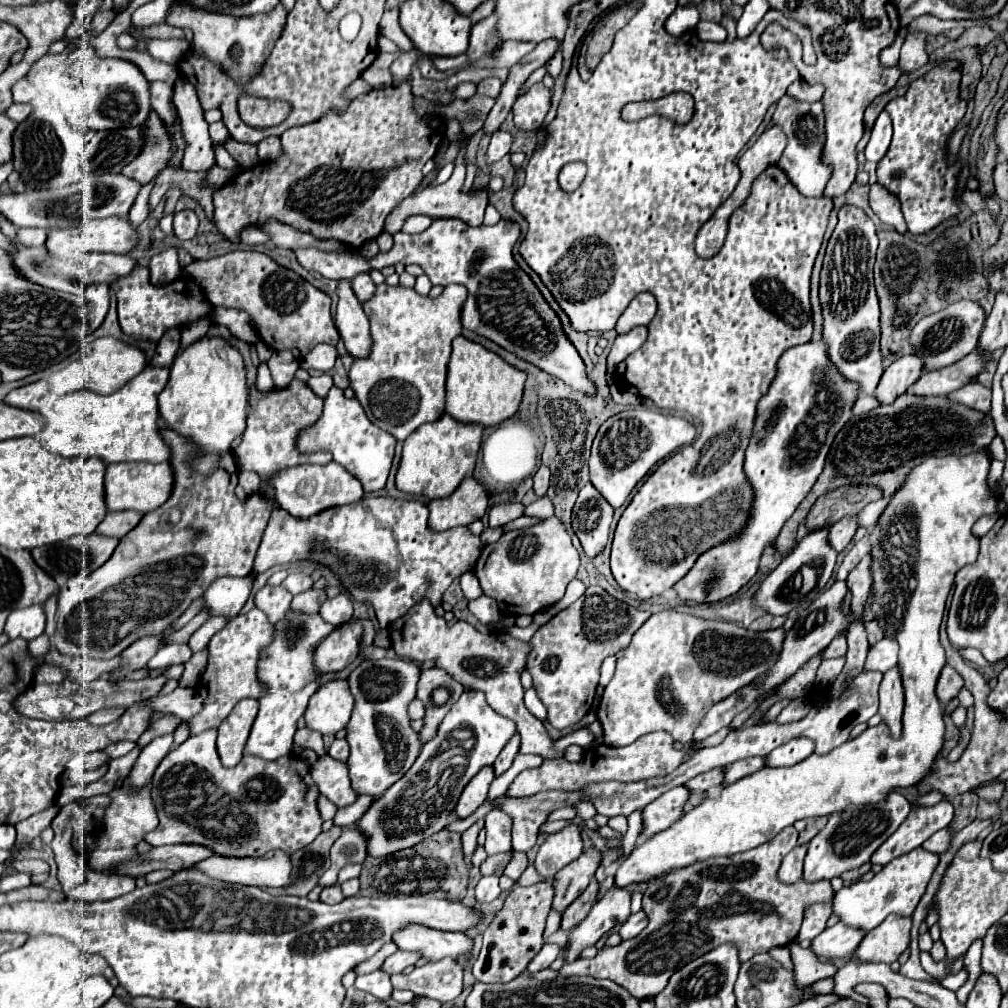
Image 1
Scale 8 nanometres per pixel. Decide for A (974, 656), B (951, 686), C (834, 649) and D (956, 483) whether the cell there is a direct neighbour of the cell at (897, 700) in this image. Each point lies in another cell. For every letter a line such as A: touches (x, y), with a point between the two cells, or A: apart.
A: apart
B: apart
C: apart
D: touches (903, 707)

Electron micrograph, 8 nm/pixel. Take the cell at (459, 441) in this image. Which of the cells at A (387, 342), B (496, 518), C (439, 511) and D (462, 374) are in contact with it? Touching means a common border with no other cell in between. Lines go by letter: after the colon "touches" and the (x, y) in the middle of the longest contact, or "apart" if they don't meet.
A: touches (422, 424)
B: apart
C: touches (454, 491)
D: touches (462, 421)

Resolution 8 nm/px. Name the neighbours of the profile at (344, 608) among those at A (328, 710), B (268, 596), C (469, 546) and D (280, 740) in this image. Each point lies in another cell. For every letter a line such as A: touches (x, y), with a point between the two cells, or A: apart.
A: apart
B: apart
C: touches (349, 595)
D: touches (326, 621)

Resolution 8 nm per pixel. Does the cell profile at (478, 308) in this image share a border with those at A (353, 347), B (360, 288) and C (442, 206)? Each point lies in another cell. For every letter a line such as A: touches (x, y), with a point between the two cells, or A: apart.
A: touches (344, 279)
B: touches (359, 274)
C: touches (459, 220)

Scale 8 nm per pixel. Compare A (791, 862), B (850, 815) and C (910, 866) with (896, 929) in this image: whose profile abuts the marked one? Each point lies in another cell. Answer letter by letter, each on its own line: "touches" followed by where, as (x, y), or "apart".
A: apart
B: apart
C: touches (887, 917)

